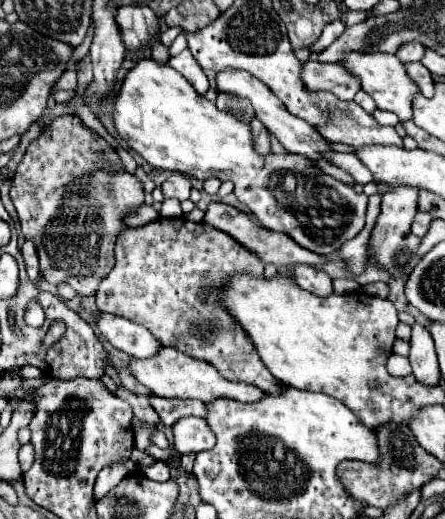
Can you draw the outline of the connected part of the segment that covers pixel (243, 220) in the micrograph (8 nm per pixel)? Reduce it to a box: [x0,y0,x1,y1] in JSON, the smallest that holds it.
[203,203,327,267]

